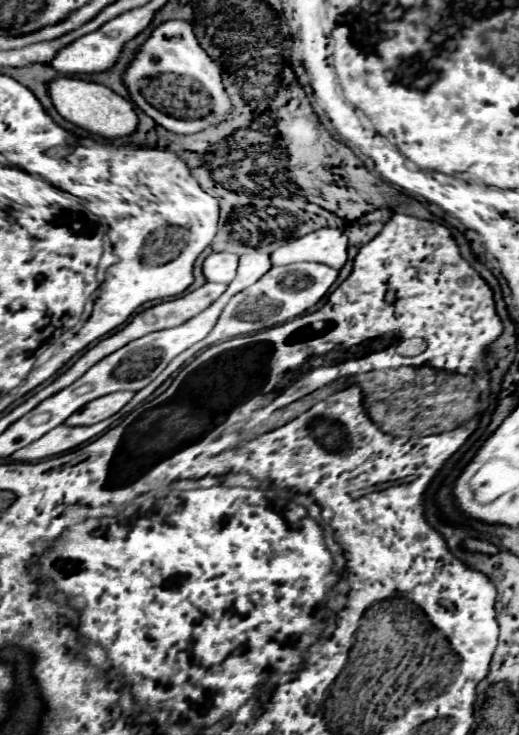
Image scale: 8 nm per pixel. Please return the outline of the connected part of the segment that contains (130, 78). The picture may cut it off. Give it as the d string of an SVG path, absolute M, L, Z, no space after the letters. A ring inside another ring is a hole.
M168 20L164 24L160 24L152 36L142 44L140 52L136 54L134 62L130 64L130 68L126 70L124 74L124 82L132 94L132 100L160 126L164 126L166 130L174 132L174 134L196 134L196 132L202 132L206 130L208 126L216 126L216 124L222 124L228 120L230 112L232 112L232 100L228 98L226 90L224 90L224 84L222 84L222 72L220 68L216 66L216 62L204 52L204 48L198 44L194 32L192 32L192 26L186 22L186 20ZM156 74L176 74L176 76L186 76L186 78L192 78L192 80L198 80L202 84L202 88L210 94L212 98L212 110L208 116L204 118L188 118L188 120L178 120L174 116L168 116L166 112L158 112L158 108L154 108L140 92L140 84Z

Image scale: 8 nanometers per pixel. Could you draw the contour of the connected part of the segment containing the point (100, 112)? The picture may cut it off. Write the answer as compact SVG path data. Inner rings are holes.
M56 78L50 82L50 98L62 118L104 140L118 140L132 136L138 128L138 116L132 104L122 96L118 96L116 92L112 92L110 88L100 86L96 82L78 80L78 78Z

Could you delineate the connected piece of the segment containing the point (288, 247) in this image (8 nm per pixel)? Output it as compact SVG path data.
M322 228L276 248L270 254L270 260L272 266L286 266L294 262L320 262L340 270L348 256L346 250L348 238L338 228Z

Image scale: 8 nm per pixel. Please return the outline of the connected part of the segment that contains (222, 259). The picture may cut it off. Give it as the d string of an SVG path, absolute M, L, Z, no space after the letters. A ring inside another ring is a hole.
M214 252L204 260L202 272L208 282L220 282L230 284L236 276L238 268L238 256L230 252Z

